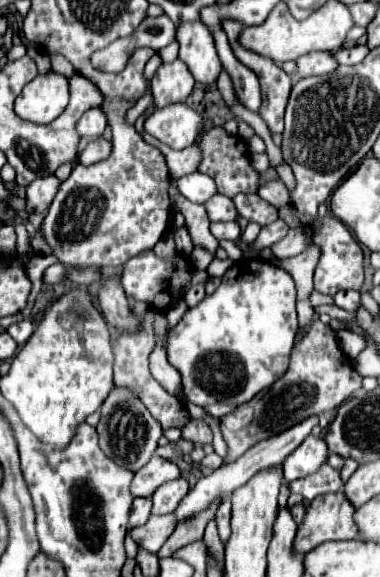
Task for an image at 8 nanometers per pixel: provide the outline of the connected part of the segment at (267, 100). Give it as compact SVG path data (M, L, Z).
M224 21L222 23L224 31L228 33L228 39L232 43L234 55L238 57L240 63L244 63L246 67L250 67L262 85L262 107L260 107L260 117L266 121L268 129L272 133L282 133L284 131L284 109L290 97L290 89L292 89L292 79L288 73L284 73L276 63L272 63L270 59L256 55L252 51L246 51L238 45L238 35L242 31L242 25L236 21Z

